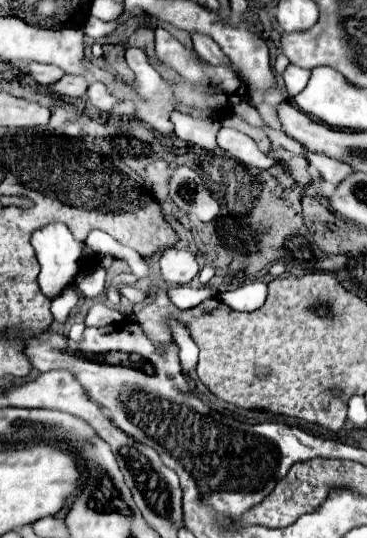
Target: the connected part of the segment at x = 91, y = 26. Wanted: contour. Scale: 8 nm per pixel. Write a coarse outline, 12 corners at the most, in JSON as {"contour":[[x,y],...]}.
{"contour":[[89,16],[83,25],[93,39],[113,33],[119,21],[103,22]]}

